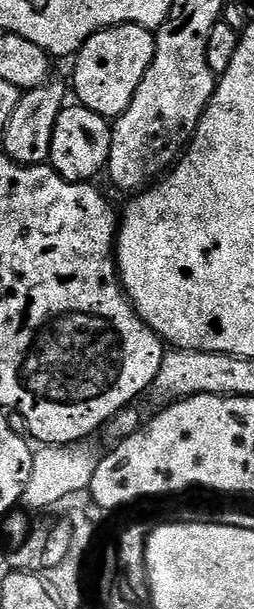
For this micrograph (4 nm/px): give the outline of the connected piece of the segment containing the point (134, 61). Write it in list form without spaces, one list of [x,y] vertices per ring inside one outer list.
[[[112,26],[111,28],[107,28],[106,30],[101,30],[95,36],[91,36],[88,38],[84,44],[81,45],[80,50],[77,51],[75,55],[75,61],[72,63],[73,66],[73,86],[71,82],[71,90],[77,93],[76,101],[80,103],[80,105],[86,106],[91,112],[95,112],[96,114],[102,114],[105,118],[110,120],[116,120],[120,118],[123,111],[129,107],[131,104],[131,100],[135,96],[135,92],[139,88],[139,84],[143,80],[143,76],[147,72],[147,68],[153,62],[153,53],[157,50],[157,44],[155,41],[154,31],[145,30],[142,26]]]

